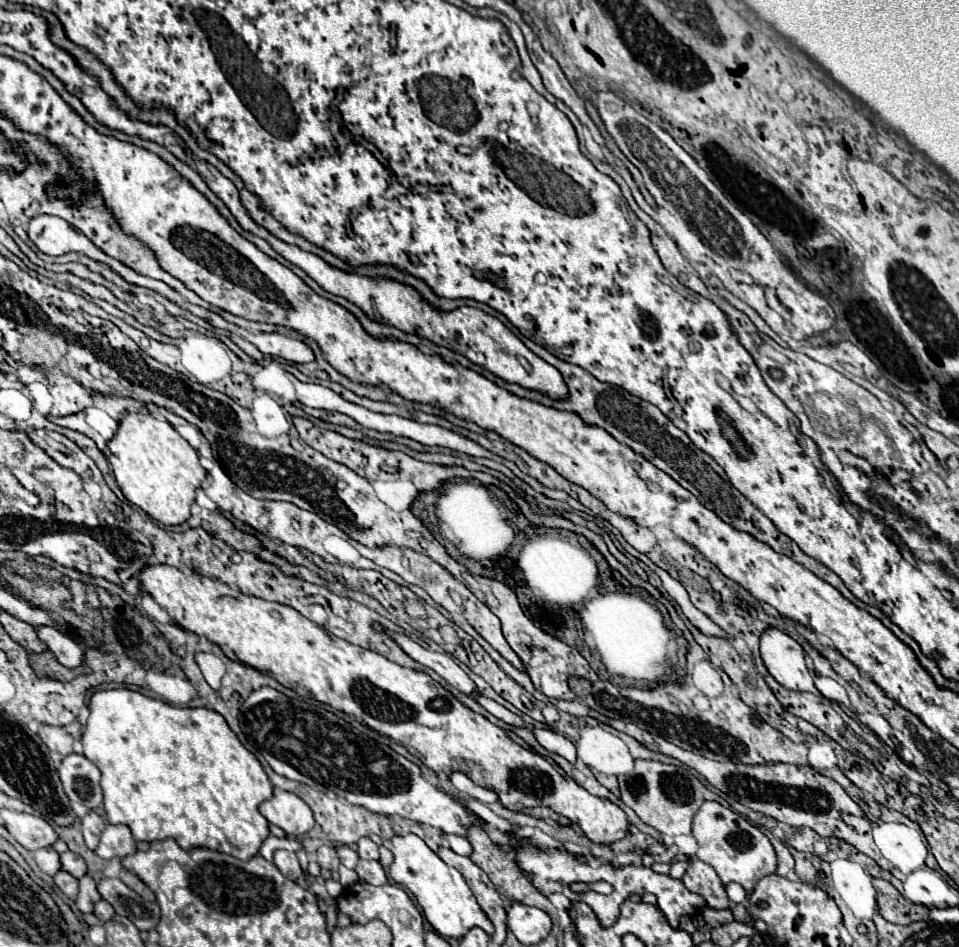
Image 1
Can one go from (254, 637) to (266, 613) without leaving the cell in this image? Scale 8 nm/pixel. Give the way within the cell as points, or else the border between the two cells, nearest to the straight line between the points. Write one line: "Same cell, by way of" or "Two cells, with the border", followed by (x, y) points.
Same cell, by way of (261, 627)

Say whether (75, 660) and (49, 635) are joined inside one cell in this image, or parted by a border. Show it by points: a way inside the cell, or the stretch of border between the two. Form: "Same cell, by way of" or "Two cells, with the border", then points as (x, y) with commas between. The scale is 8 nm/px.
Same cell, by way of (66, 644)

